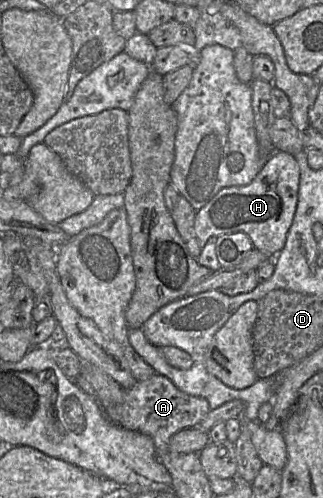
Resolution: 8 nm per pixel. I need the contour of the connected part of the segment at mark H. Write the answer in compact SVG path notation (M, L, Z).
M275 150L266 160L260 172L247 185L221 189L195 215L194 231L200 248L211 237L243 232L249 236L254 248L274 258L285 246L288 231L292 225L298 203L300 171L295 157L287 152Z

